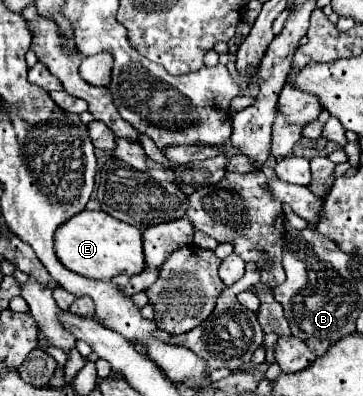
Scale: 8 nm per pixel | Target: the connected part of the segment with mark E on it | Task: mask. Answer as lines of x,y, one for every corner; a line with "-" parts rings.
83,209
79,215
73,215
71,221
57,227
55,253
57,253
57,259
69,271
75,271
87,279
99,279
99,281
109,281
121,273
137,275
139,271
143,271
143,265
145,265
141,231
137,227
131,227
123,221
113,219
103,211

